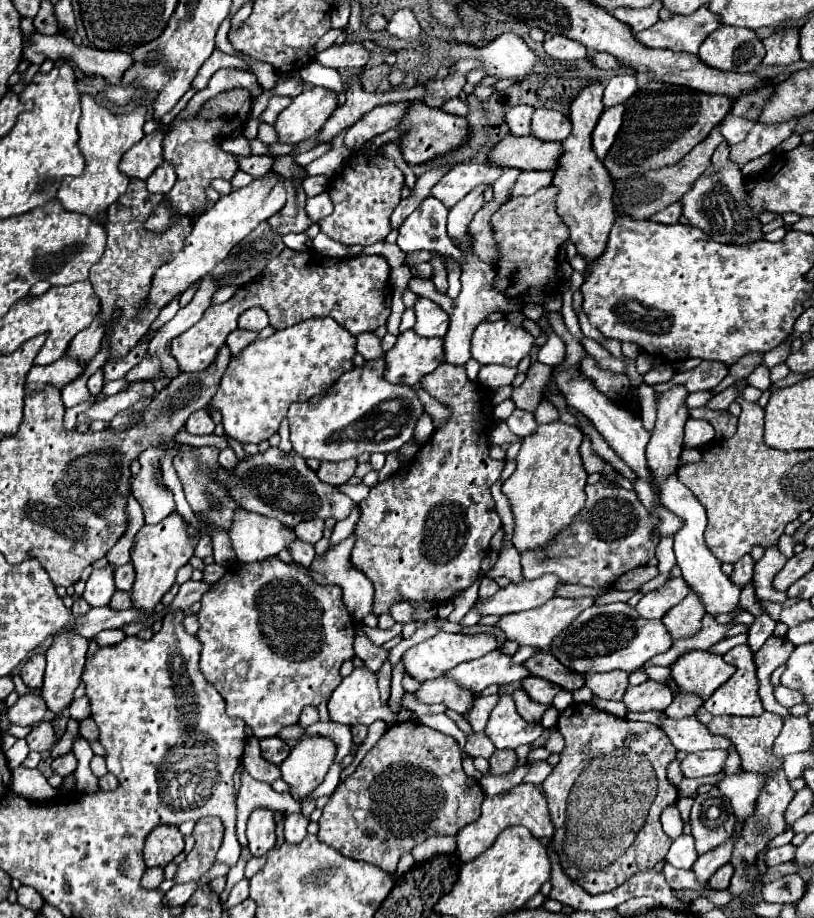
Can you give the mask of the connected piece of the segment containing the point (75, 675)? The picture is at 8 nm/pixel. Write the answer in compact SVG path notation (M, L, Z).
M56 633L52 645L46 651L46 675L44 675L44 701L56 715L72 703L72 693L78 687L84 671L88 651L88 639L78 633Z

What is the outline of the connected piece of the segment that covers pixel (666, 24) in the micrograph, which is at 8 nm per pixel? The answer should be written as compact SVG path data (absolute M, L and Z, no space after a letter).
M700 7L692 15L672 15L668 21L658 21L656 25L636 33L636 39L646 47L654 49L672 49L698 53L700 43L708 33L716 31L722 25L716 13L708 7Z

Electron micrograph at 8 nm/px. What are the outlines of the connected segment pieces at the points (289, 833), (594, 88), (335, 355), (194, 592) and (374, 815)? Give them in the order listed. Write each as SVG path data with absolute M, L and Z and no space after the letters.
M290 813L290 815L286 817L286 827L284 827L286 843L288 843L288 845L296 845L296 843L300 843L300 841L308 835L306 827L308 827L308 819L306 819L306 817Z
M594 83L588 89L580 91L580 95L572 101L570 105L572 133L562 143L564 153L560 155L552 183L558 189L556 195L558 215L570 229L570 241L576 245L578 253L586 257L588 263L594 261L604 251L610 227L616 217L616 211L612 209L612 193L614 193L612 177L608 177L608 169L604 169L604 163L598 161L596 153L592 151L592 131L604 111L602 91L604 85Z
M316 317L306 319L302 323L296 323L288 329L276 331L268 339L256 339L252 345L248 345L242 355L232 357L220 387L216 395L210 401L210 409L222 411L222 423L224 433L238 439L240 443L260 443L264 439L270 439L272 433L278 431L280 421L286 417L288 407L294 401L308 401L312 395L322 395L330 385L336 383L336 379L354 367L354 355L356 355L356 337L344 331L332 317Z
M186 581L180 585L180 591L176 595L176 599L170 603L170 611L176 611L176 609L182 609L186 611L190 605L194 605L196 601L200 601L202 593L208 591L210 585L204 583L204 581Z
M416 721L394 723L366 753L356 771L330 795L330 801L318 821L318 839L334 847L344 857L380 865L386 873L394 873L402 853L410 853L420 841L430 835L456 835L464 825L474 823L480 817L482 799L484 791L480 783L462 771L460 747L454 737Z

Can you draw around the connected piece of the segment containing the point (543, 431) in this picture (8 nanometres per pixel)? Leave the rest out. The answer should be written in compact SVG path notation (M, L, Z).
M562 421L538 425L532 437L522 439L522 447L516 457L516 471L502 485L502 493L512 505L516 521L514 547L522 553L526 549L544 547L560 529L572 523L576 513L584 507L584 487L588 473L580 457L582 431Z

